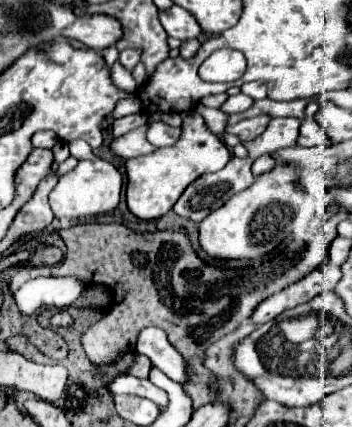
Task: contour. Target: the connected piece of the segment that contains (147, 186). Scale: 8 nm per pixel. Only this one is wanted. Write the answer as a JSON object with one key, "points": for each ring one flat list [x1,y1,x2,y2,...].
{"points":[[194,110,182,112,180,130,182,134,172,146,154,150,152,154,146,156,130,158,130,162,126,164,126,176,128,176,126,202,134,216,140,216,144,220,164,216,190,182,194,182,206,172,216,172,224,168,224,164,228,162,230,150,214,132,208,130,204,118,198,112]]}

